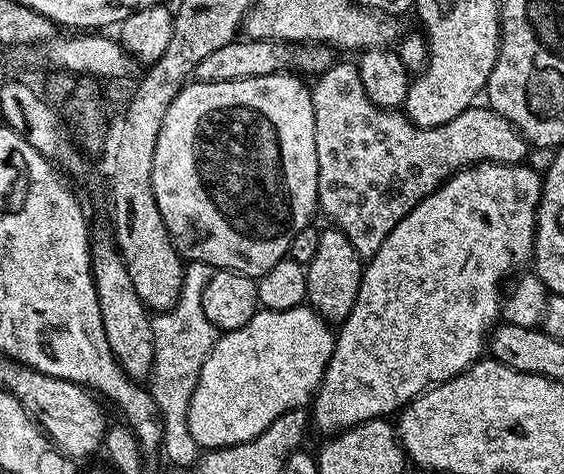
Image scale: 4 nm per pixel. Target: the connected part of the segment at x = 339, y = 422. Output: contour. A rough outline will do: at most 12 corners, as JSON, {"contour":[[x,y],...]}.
{"contour":[[476,163],[363,266],[312,400],[337,433],[483,358],[543,176]]}

